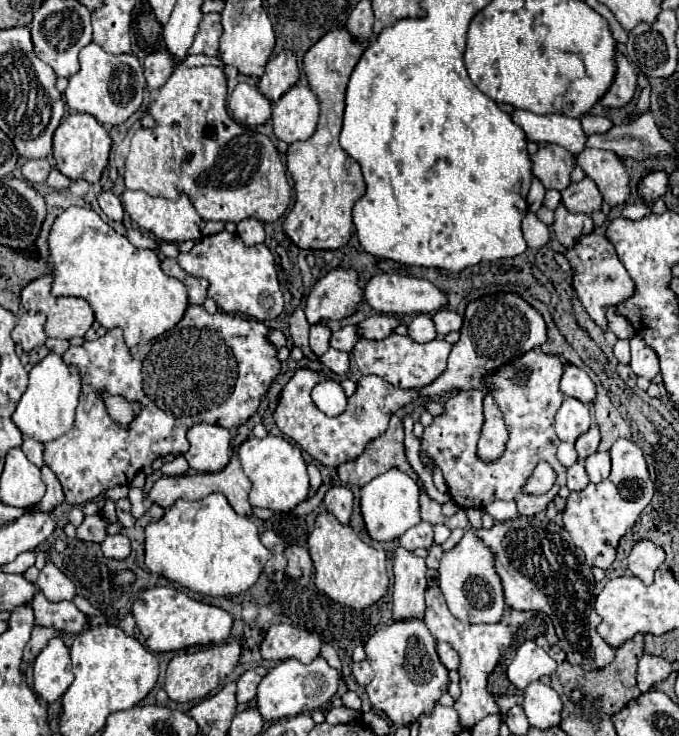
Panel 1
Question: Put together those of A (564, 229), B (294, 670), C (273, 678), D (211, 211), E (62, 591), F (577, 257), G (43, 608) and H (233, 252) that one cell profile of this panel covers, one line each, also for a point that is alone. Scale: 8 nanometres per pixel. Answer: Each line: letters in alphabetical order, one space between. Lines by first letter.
A
B C
D
E
F
G
H

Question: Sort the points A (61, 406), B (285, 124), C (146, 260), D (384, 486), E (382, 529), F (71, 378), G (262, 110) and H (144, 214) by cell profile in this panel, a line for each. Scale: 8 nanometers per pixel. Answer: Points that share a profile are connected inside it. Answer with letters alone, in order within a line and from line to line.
A F
B
C
D E
G
H

